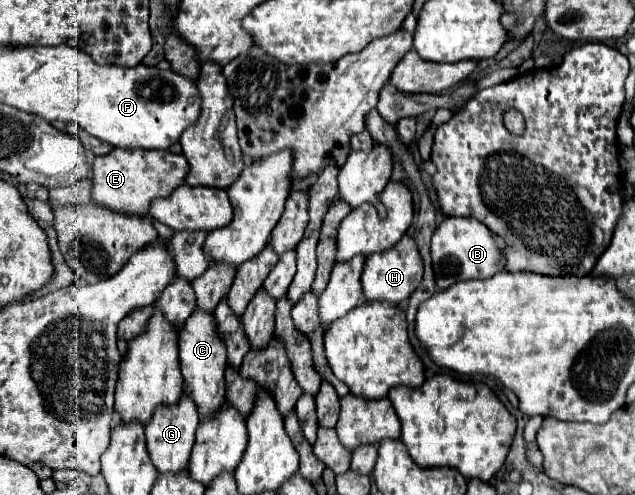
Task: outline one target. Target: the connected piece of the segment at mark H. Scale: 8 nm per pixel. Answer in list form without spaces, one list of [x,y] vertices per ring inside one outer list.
[[[405,235],[395,247],[367,257],[365,271],[361,275],[361,283],[363,283],[363,293],[365,293],[367,301],[401,303],[417,289],[417,285],[421,283],[421,277],[423,277],[423,259],[419,255],[417,243],[411,235]]]

